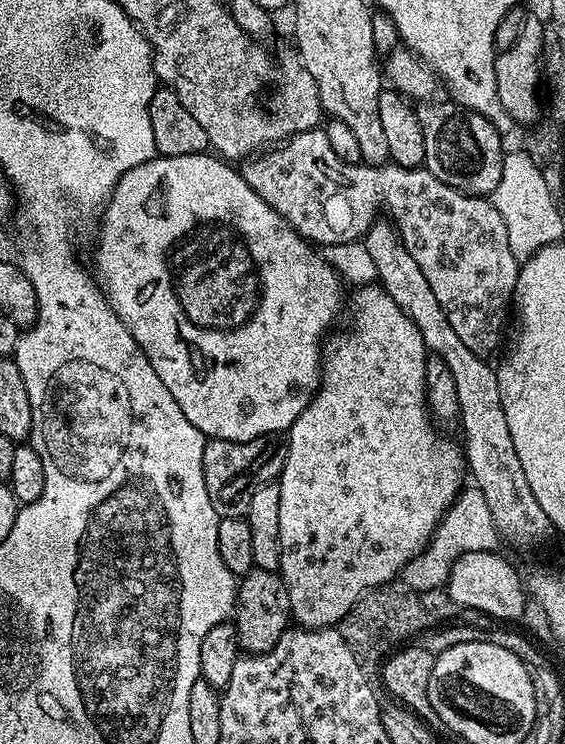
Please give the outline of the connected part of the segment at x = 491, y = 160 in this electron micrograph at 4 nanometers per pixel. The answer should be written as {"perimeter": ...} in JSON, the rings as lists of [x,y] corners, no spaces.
{"perimeter":[[[424,102],[416,108],[418,118],[422,122],[422,138],[426,138],[426,154],[423,167],[428,169],[434,178],[446,182],[446,186],[456,188],[465,196],[491,197],[498,186],[498,178],[502,178],[502,166],[506,155],[506,147],[500,141],[501,129],[495,128],[490,120],[460,104],[436,104],[437,102]]]}

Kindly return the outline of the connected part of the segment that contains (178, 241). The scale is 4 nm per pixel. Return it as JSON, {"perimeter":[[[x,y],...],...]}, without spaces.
{"perimeter":[[[186,154],[185,156],[161,156],[148,160],[142,166],[134,166],[116,183],[111,198],[102,209],[100,237],[96,240],[96,268],[94,275],[108,301],[108,305],[122,318],[126,330],[138,342],[146,354],[154,374],[162,378],[162,386],[170,390],[174,402],[178,402],[182,414],[205,438],[250,442],[259,436],[287,433],[292,424],[306,410],[306,406],[320,387],[320,366],[322,363],[322,337],[329,331],[332,319],[340,312],[340,287],[342,281],[332,265],[304,237],[292,227],[246,182],[243,171],[236,172],[229,161],[216,154]]]}

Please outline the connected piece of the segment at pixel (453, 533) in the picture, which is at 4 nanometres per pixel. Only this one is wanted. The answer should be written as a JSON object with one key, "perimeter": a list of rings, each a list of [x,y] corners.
{"perimeter":[[[468,486],[457,496],[452,507],[440,519],[440,524],[425,544],[423,552],[418,553],[402,573],[402,580],[407,587],[417,594],[432,592],[435,588],[443,589],[450,578],[450,570],[458,558],[467,552],[493,551],[492,539],[497,539],[496,524],[492,521],[490,506],[486,506],[486,498],[482,490],[475,486]]]}

